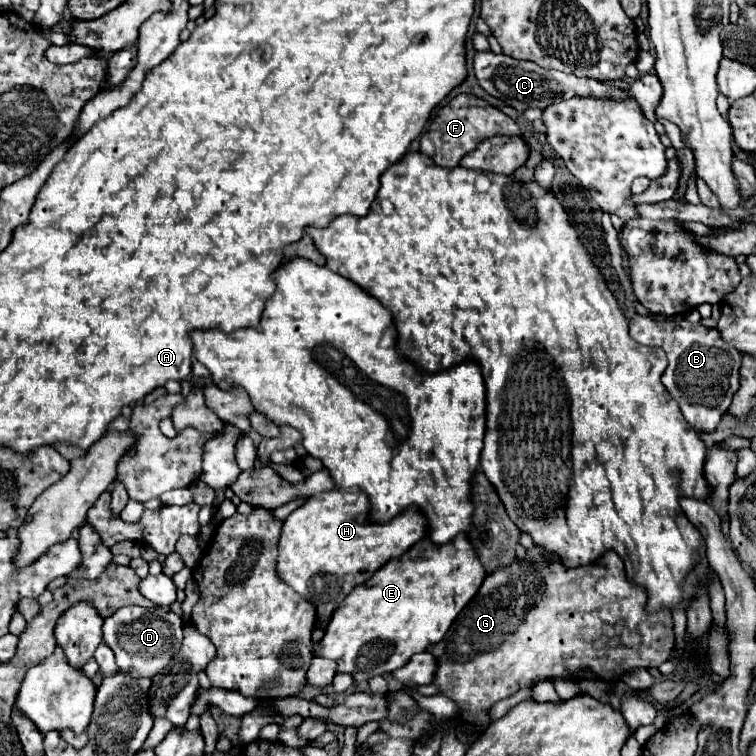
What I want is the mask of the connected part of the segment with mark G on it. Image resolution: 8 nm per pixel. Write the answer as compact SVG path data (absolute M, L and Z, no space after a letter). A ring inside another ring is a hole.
M540 546L526 550L526 556L528 560L518 560L518 564L510 564L506 570L494 570L480 586L476 598L454 620L444 640L428 648L428 652L438 658L434 682L440 686L440 692L458 702L460 720L482 728L490 724L488 708L520 688L532 686L536 678L552 680L566 674L578 676L580 672L590 670L610 682L632 668L660 666L668 660L674 646L672 612L668 608L662 608L656 614L646 610L648 594L644 586L626 578L624 562L614 550L598 558L598 562L578 568L562 566L556 554L550 554Z

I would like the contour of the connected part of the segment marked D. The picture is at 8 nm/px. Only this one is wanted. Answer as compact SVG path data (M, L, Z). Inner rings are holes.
M126 606L104 620L104 644L108 644L114 650L118 668L126 676L132 678L154 676L158 674L158 670L162 670L162 666L170 662L170 658L182 646L182 618L174 614L170 608Z

